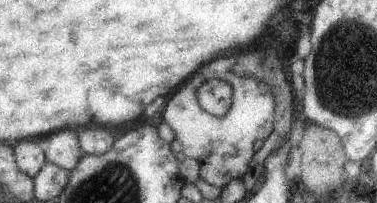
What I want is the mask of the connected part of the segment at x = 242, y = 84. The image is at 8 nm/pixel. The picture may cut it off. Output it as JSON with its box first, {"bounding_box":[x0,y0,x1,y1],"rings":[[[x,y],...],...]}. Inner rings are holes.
{"bounding_box":[162,72,274,187],"rings":[[[235,72],[207,73],[195,77],[185,87],[176,89],[166,99],[162,111],[162,121],[174,133],[177,153],[180,157],[195,159],[199,164],[198,175],[205,183],[215,187],[225,187],[233,178],[240,178],[253,155],[253,143],[264,139],[271,131],[274,101],[270,89],[254,77],[243,77]],[[219,78],[232,87],[232,102],[225,115],[214,116],[201,109],[196,89],[207,79]]]}

